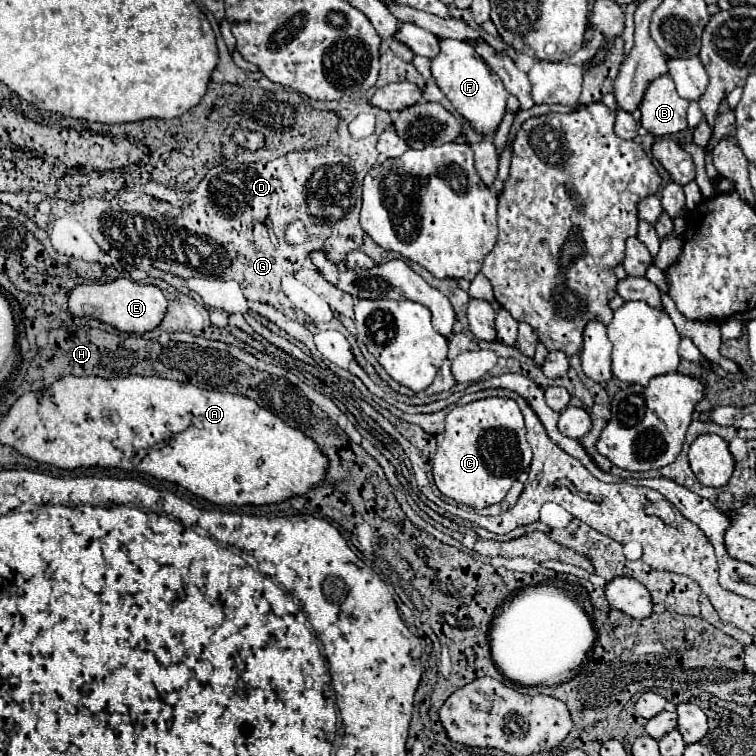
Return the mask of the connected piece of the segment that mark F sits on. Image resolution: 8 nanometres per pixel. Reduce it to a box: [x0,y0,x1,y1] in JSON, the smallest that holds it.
[432,39,506,137]

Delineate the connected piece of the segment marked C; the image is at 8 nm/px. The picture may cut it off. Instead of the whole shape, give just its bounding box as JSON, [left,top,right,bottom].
[432,397,532,509]

